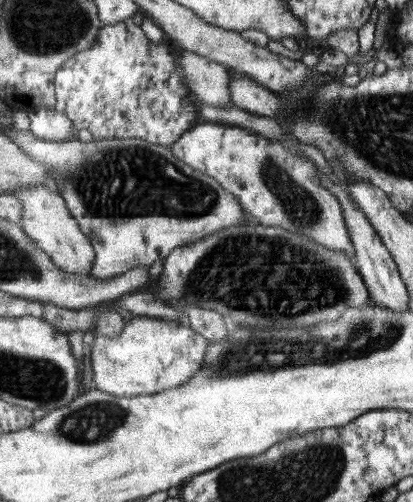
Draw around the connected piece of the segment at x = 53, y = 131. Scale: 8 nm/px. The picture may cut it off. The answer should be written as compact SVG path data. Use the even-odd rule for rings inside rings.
M36 109L28 114L30 118L30 132L49 142L65 142L77 131L71 124L71 119L55 109Z

